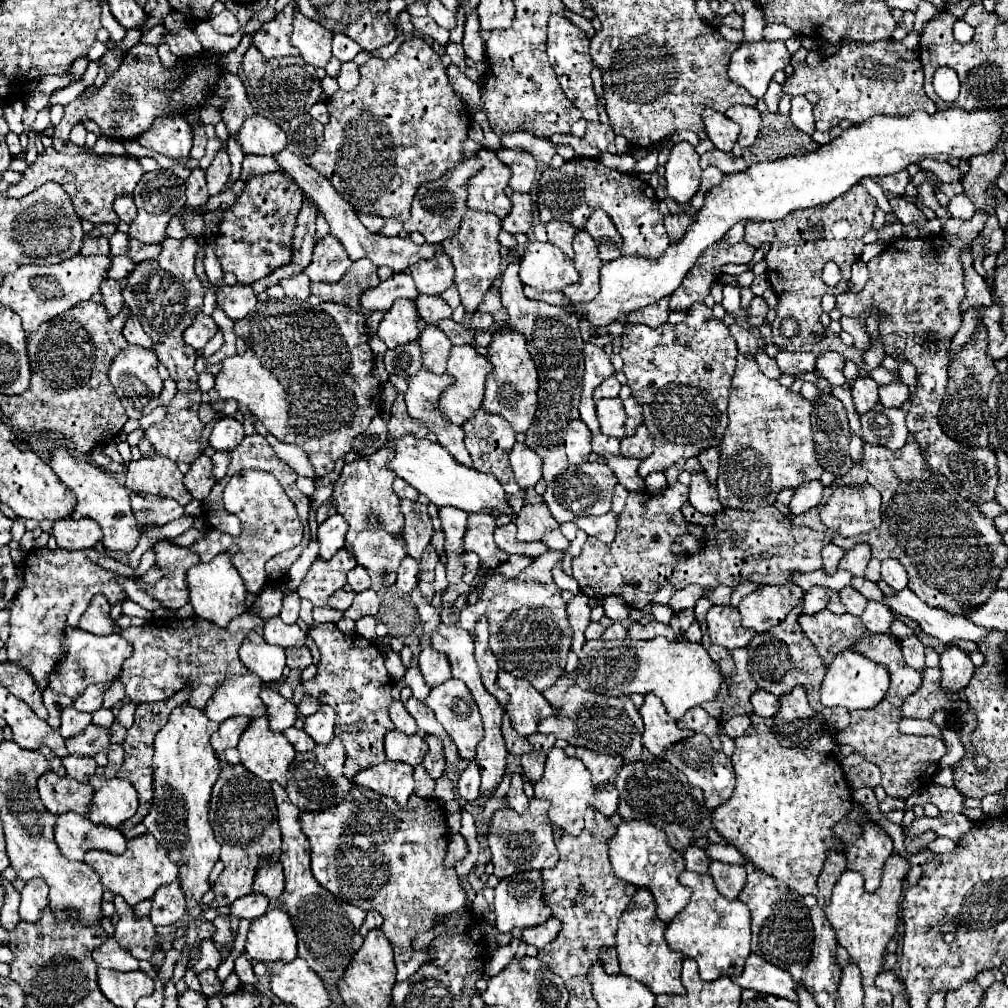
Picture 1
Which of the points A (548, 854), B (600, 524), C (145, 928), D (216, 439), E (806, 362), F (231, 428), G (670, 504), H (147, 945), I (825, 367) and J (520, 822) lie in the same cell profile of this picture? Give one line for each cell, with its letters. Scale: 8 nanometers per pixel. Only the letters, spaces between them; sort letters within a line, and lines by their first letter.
A J
B
C H
D F
E
G
I

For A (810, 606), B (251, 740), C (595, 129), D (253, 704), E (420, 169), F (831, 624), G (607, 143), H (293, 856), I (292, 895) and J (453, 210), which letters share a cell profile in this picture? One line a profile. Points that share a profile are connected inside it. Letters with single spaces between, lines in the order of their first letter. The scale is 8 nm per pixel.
A
B
C G
D
E
F
H I
J

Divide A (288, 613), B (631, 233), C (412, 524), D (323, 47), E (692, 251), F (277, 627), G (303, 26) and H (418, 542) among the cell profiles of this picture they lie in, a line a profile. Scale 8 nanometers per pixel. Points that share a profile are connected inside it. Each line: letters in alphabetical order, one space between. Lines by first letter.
A
B
C H
D G
E
F

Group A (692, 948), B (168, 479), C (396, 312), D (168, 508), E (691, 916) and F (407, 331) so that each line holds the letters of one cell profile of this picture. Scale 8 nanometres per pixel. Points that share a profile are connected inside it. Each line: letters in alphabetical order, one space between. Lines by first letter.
A E
B
C F
D

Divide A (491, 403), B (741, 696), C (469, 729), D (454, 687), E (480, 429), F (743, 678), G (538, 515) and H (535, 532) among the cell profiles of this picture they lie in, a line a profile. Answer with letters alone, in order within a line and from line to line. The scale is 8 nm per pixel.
A
B F
C D
E
G H

